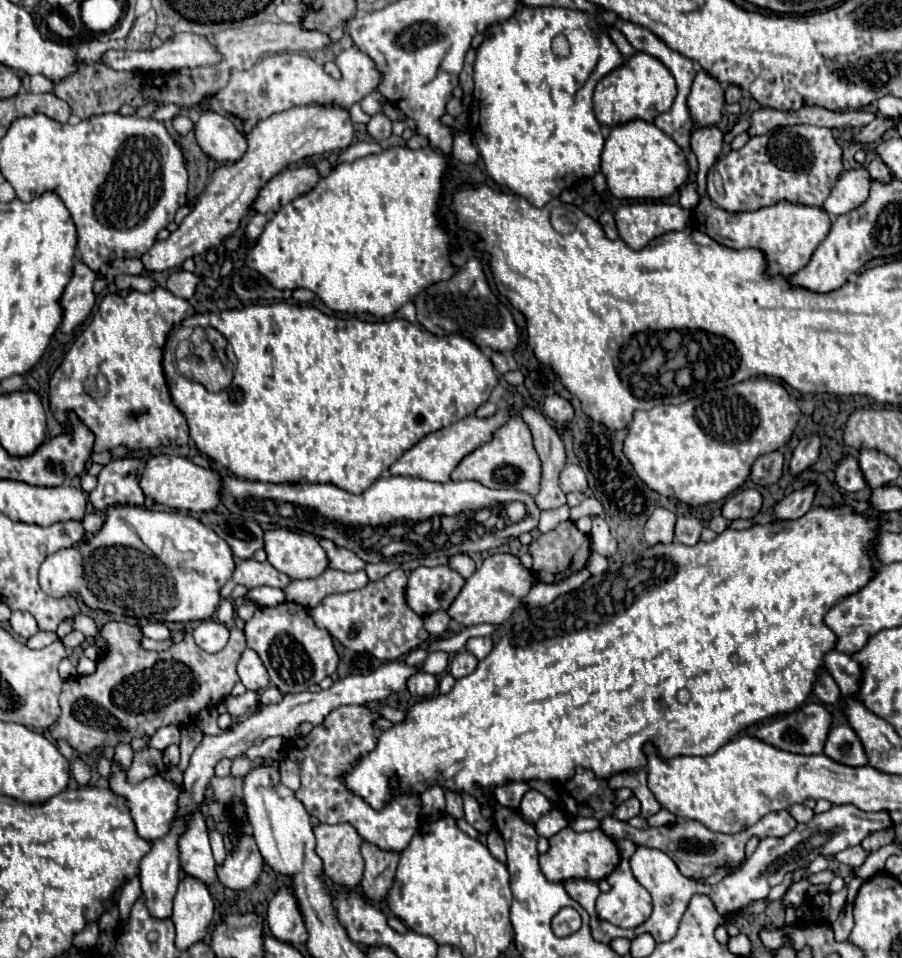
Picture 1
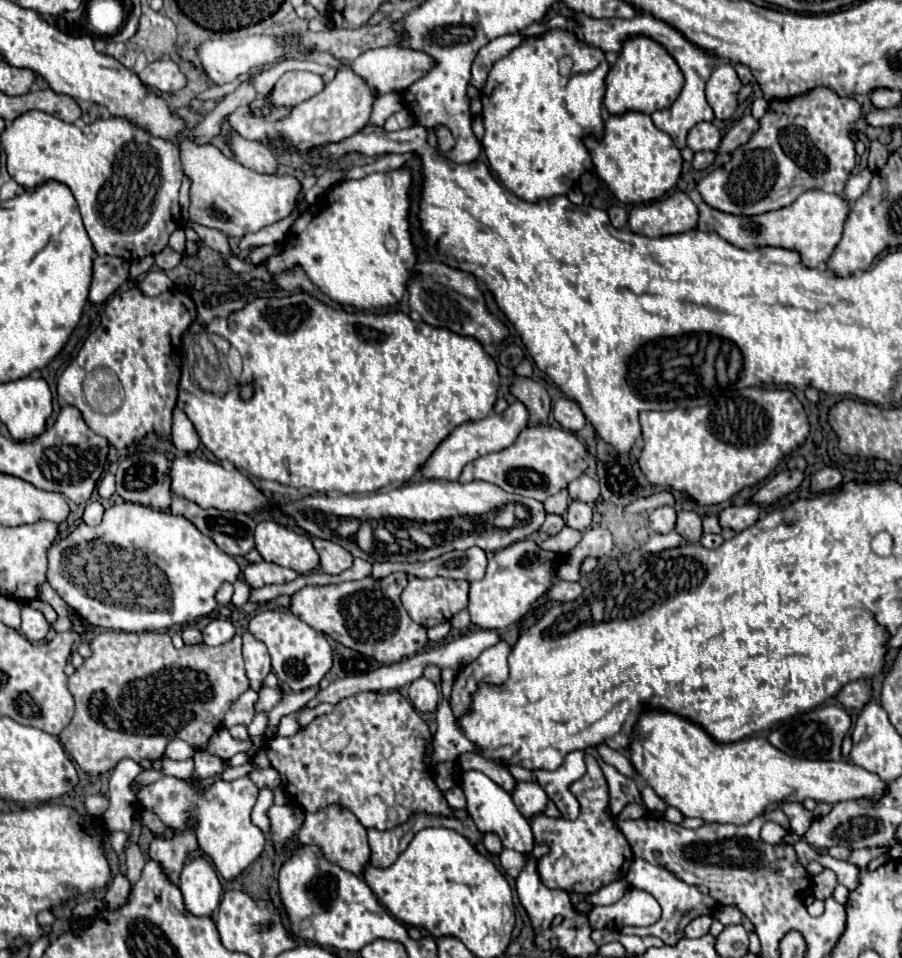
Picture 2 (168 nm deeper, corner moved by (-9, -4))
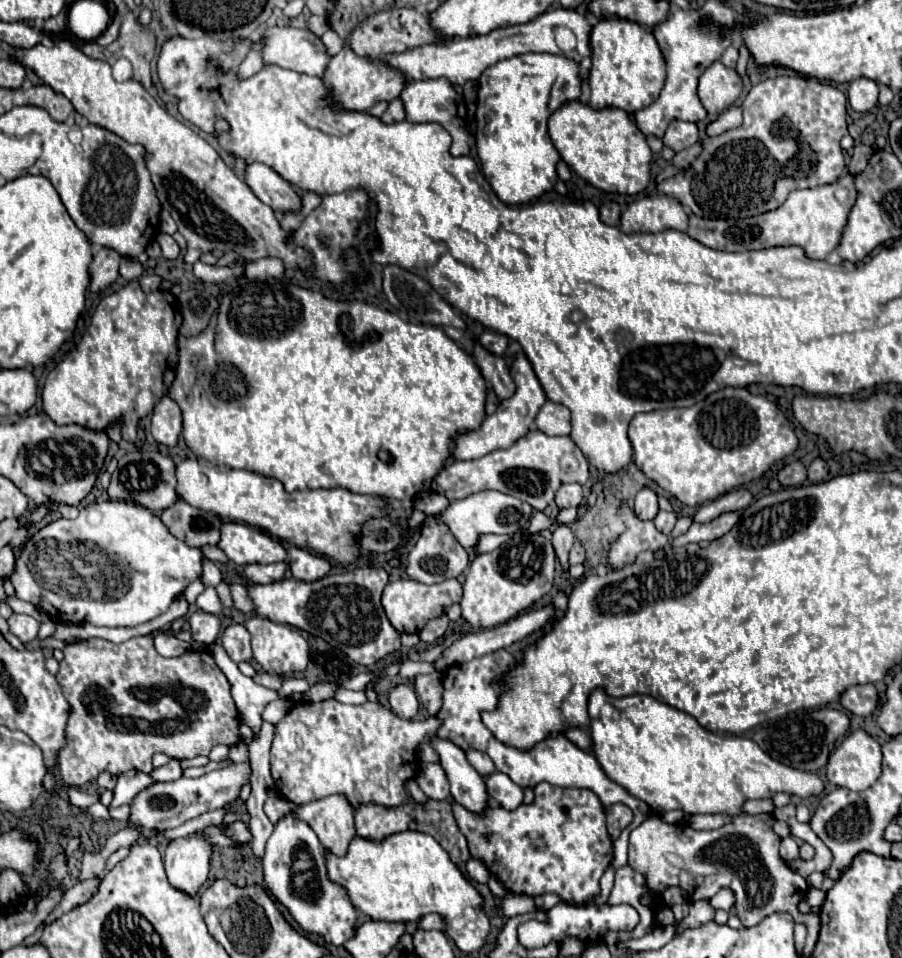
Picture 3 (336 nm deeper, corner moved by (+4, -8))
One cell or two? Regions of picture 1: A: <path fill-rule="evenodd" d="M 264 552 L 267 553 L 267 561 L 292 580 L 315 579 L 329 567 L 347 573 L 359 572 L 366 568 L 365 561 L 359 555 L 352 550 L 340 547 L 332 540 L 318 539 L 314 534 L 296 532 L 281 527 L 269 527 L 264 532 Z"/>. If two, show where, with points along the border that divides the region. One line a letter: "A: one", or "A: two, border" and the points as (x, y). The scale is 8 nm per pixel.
A: two, border (320, 539), (319, 543), (326, 553), (329, 566)

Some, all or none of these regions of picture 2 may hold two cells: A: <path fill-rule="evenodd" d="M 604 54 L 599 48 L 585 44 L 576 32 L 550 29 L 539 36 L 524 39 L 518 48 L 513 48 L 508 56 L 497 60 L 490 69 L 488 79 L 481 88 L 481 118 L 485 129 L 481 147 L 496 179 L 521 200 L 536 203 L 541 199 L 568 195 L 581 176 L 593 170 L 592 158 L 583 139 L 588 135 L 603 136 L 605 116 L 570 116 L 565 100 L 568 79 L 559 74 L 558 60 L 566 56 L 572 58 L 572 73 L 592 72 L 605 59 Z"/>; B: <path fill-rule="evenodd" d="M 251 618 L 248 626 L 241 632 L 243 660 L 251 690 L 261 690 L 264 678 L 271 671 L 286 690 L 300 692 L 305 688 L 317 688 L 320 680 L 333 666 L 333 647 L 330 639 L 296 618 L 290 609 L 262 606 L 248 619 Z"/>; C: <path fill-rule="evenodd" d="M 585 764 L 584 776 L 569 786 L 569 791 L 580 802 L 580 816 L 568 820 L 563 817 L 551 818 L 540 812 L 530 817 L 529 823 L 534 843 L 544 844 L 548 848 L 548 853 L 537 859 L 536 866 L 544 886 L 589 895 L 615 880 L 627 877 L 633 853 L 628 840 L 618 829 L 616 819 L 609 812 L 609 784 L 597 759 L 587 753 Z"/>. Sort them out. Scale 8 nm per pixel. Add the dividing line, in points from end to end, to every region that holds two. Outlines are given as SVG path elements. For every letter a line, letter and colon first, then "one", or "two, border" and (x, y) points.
A: one
B: two, border (245, 629), (265, 645), (272, 670)
C: one

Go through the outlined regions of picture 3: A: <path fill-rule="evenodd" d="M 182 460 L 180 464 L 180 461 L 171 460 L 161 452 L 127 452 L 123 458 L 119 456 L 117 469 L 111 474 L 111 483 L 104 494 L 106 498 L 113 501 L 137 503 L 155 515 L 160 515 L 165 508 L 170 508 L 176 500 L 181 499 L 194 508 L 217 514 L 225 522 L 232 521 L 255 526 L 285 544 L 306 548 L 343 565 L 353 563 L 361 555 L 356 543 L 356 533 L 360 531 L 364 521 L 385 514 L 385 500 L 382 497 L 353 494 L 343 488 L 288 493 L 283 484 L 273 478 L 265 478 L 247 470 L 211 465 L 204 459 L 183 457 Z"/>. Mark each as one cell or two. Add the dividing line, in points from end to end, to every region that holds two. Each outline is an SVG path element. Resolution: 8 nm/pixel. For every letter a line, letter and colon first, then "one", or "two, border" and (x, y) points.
A: two, border (176, 462), (174, 490), (180, 498)

